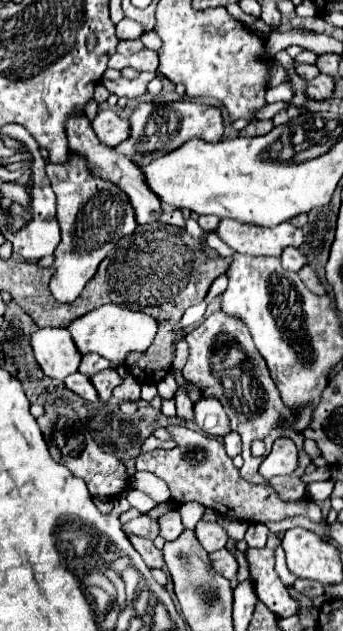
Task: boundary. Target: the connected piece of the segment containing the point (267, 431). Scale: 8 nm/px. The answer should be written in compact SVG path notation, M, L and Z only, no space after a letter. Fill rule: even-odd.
M216 310L204 320L204 324L200 324L192 332L188 332L184 336L184 340L188 344L188 360L182 370L184 378L188 382L192 382L194 386L204 388L208 394L220 398L224 412L230 418L232 430L238 432L244 442L244 450L242 450L244 466L240 468L240 476L250 484L272 486L282 500L304 500L308 494L306 494L306 482L302 482L302 474L312 460L304 452L304 446L302 446L304 436L298 434L290 426L294 422L294 416L290 414L290 408L286 408L282 404L278 390L276 390L274 382L270 380L266 362L262 360L260 352L254 348L254 342L252 342L252 336L250 336L246 324L242 324L242 320L236 316L228 316L226 312ZM278 436L290 436L294 440L294 444L300 448L300 464L290 476L274 476L270 480L264 480L258 474L258 466L264 460L264 456L260 456L260 458L252 456L250 444L254 440L262 440L266 444L266 454L268 454L272 448L272 442Z

